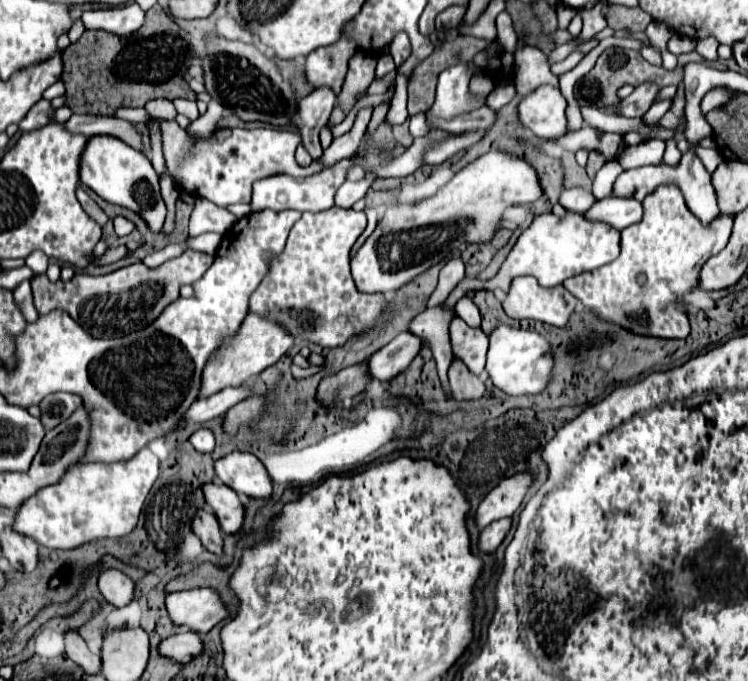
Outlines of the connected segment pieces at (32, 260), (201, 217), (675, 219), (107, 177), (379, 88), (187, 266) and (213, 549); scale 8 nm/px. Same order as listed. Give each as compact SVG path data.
M34 251L32 255L28 255L26 265L28 265L34 273L46 273L46 269L48 269L48 261L50 261L50 259L48 259L44 253Z
M196 199L192 217L190 217L190 227L192 227L192 237L202 235L202 233L220 233L224 235L238 219L226 211L226 209L218 209L214 203L206 201L206 199Z
M672 183L660 185L654 193L650 193L642 201L642 207L644 207L642 221L622 231L620 255L612 263L592 273L566 279L564 287L584 307L588 307L594 315L598 315L598 319L606 319L608 323L618 323L626 331L634 331L636 335L654 335L658 339L686 339L690 335L690 321L680 297L692 293L700 285L702 263L718 255L728 245L732 233L732 217L720 215L710 227L704 227L700 219L694 217L686 207L682 191L678 191L678 187Z
M98 135L92 137L84 149L82 163L80 163L80 181L90 187L98 197L112 205L120 205L138 213L144 223L150 227L152 233L160 233L164 219L166 219L166 203L160 193L158 175L146 155L132 149L124 141L116 137Z
M392 71L388 73L388 75L384 77L384 79L374 79L370 87L368 88L367 95L385 93L390 84L395 81L396 75L397 72Z
M186 249L182 257L166 261L164 265L156 269L148 269L142 263L122 267L118 271L112 271L108 275L86 275L78 273L70 281L56 281L50 283L46 275L34 275L32 277L32 297L34 307L40 315L46 315L54 309L62 309L72 315L76 323L80 323L88 333L94 337L124 337L128 333L134 333L146 323L154 321L164 307L168 307L172 301L178 299L178 289L182 285L190 285L198 281L204 271L212 265L214 257Z
M204 509L198 511L192 529L210 553L224 555L224 531L218 527L218 519L212 511L204 511Z

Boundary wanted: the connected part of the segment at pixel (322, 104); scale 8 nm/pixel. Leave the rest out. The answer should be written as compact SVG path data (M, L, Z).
M316 87L308 97L300 99L296 123L300 125L302 143L314 161L318 161L324 153L318 133L328 123L330 113L336 105L336 97L336 91L332 91L330 87Z

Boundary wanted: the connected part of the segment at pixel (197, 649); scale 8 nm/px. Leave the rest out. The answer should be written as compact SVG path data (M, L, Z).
M180 629L176 635L160 643L160 653L180 663L190 663L192 659L202 655L202 635L190 629Z

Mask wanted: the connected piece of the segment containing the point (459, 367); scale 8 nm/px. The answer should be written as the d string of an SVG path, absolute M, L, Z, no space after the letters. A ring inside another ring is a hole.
M460 359L452 361L448 377L450 377L452 395L456 401L472 401L472 399L482 399L486 395L486 387L482 379L472 375Z

